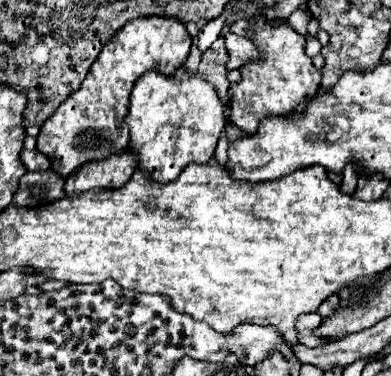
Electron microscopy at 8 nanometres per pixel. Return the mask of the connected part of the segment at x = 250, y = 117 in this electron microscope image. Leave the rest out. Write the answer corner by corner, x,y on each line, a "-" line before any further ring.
259,16
255,30
247,32
247,38
255,40
261,58
259,62
245,64
241,68
241,82
231,86
231,122
253,136
263,118
291,116
299,106
307,106
321,90
321,70
317,70
305,54
305,38
289,24
273,28
263,16

